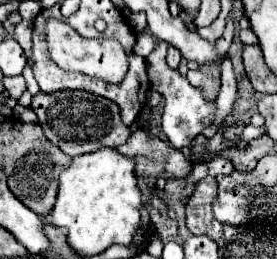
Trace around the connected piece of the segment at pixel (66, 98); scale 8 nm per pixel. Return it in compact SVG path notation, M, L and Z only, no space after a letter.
M61 90L61 92L39 92L31 102L33 112L37 114L39 124L43 126L45 136L59 146L65 154L77 154L77 140L89 140L95 146L121 146L123 140L131 136L131 130L123 124L119 106L111 100L93 96L83 90Z

